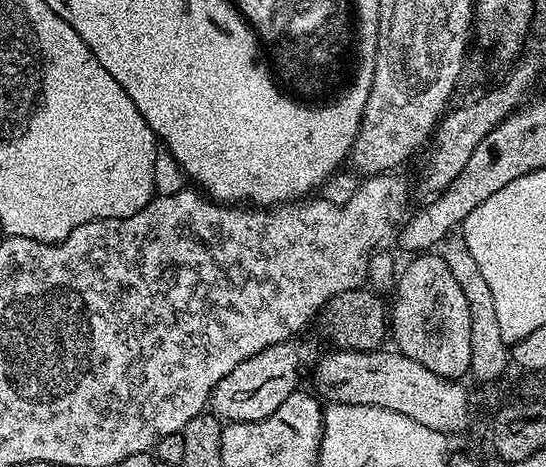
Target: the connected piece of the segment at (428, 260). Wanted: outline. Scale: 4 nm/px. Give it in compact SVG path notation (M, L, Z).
M423 253L422 274L407 276L406 307L393 311L392 340L399 354L424 364L424 368L432 368L440 376L458 380L469 371L472 360L468 300L464 300L464 292L460 292L460 284L456 284L445 257L436 255Z

